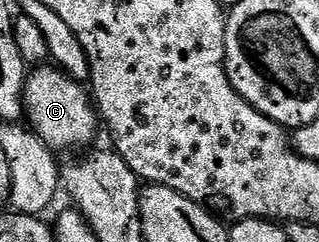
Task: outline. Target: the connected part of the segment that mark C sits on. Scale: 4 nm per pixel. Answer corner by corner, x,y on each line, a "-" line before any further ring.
47,64
32,69
23,89
23,109
26,121
31,121
30,129
56,151
67,150
70,146
92,145
90,142
95,138
97,123
96,107
88,91
75,79
68,78
62,70

